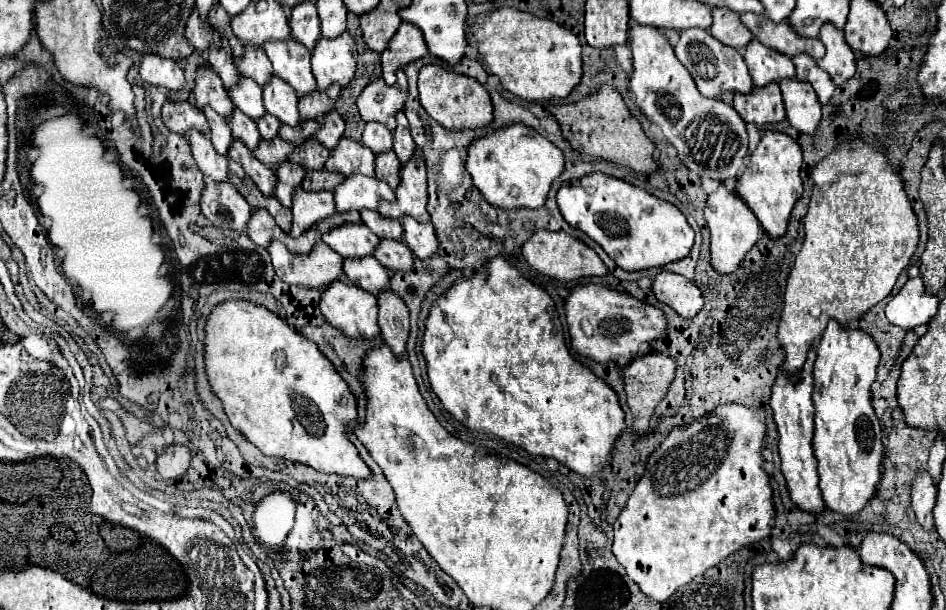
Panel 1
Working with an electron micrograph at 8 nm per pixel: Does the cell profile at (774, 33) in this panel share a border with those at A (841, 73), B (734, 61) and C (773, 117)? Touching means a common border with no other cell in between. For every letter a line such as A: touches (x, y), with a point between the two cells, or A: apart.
A: touches (824, 48)
B: apart
C: apart

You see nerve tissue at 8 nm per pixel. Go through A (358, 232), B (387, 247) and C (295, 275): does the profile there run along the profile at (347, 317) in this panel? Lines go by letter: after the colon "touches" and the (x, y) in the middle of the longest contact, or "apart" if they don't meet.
A: apart
B: apart
C: touches (331, 282)

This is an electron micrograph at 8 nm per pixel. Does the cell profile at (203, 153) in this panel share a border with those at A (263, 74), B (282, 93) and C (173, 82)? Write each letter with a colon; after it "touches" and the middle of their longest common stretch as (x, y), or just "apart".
A: apart
B: apart
C: apart

